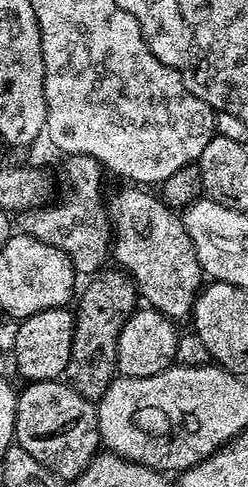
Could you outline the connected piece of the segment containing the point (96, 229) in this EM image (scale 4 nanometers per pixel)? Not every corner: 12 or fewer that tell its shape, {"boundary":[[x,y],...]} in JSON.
{"boundary":[[92,155],[63,161],[66,198],[25,210],[21,232],[94,275],[112,253]]}

